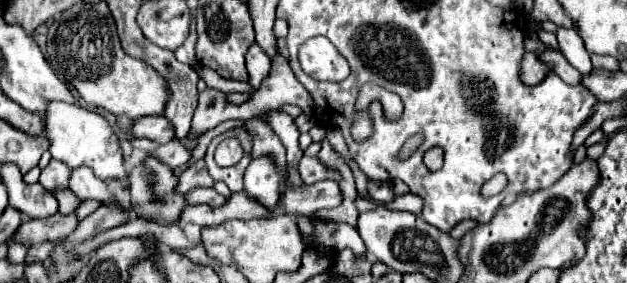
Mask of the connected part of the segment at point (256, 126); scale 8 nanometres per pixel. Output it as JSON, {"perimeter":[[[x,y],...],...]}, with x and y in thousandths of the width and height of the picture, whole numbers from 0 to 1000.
{"perimeter":[[[392,420],[386,442],[392,463],[399,463],[402,477],[402,555],[415,555],[415,548],[431,548],[437,555],[437,569],[443,583],[456,576],[456,527],[447,505],[443,477],[415,420]]]}

